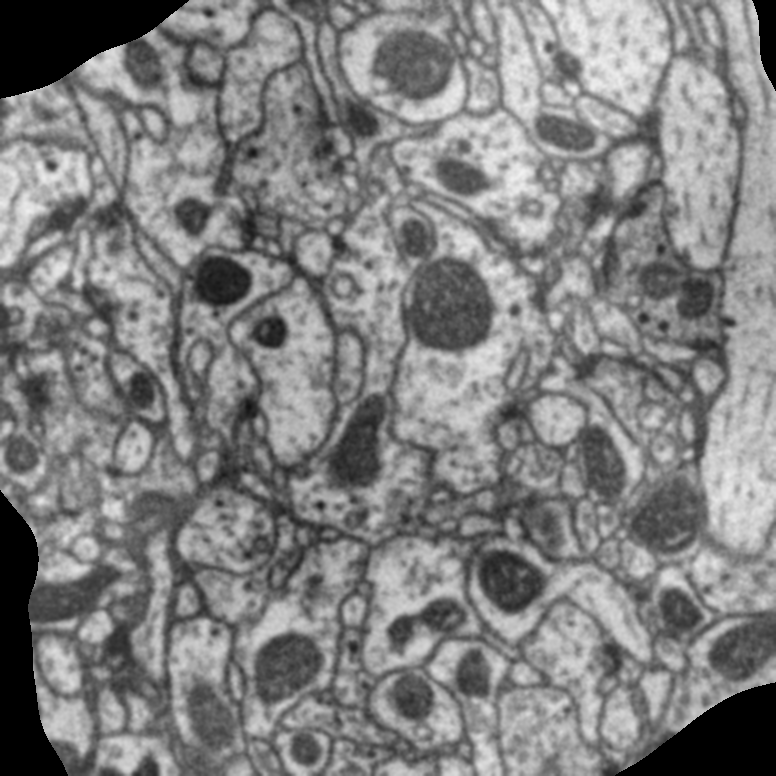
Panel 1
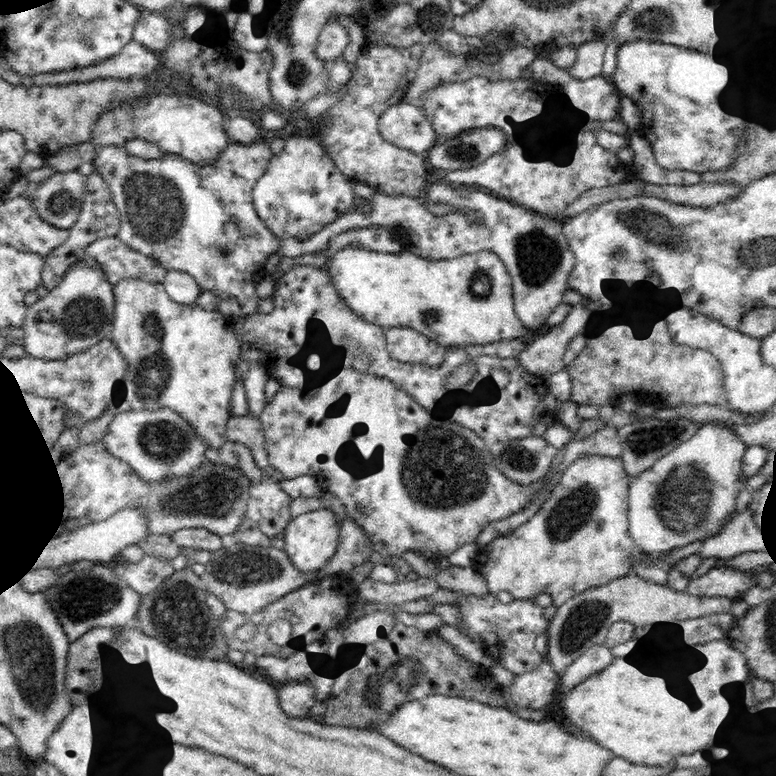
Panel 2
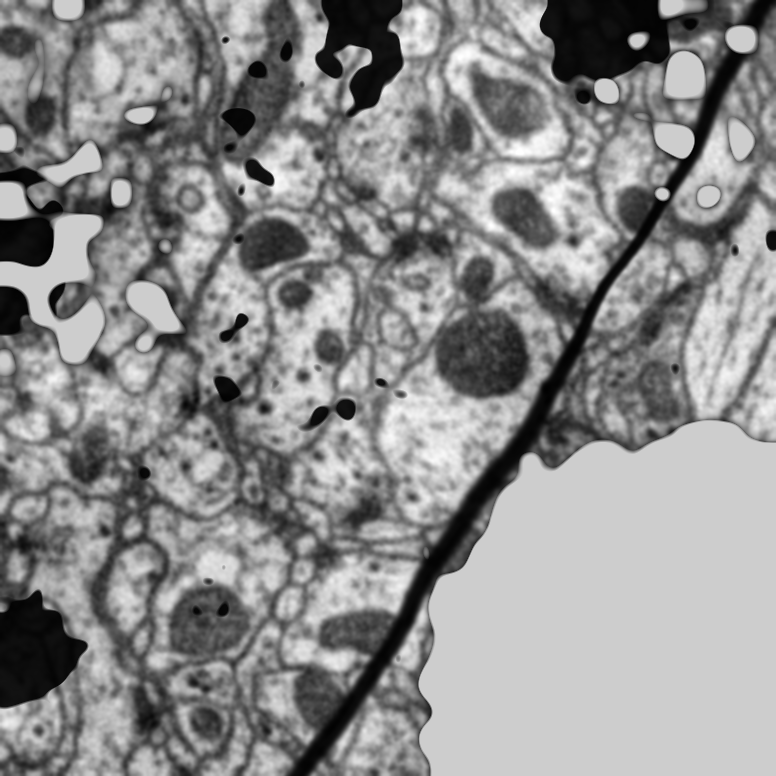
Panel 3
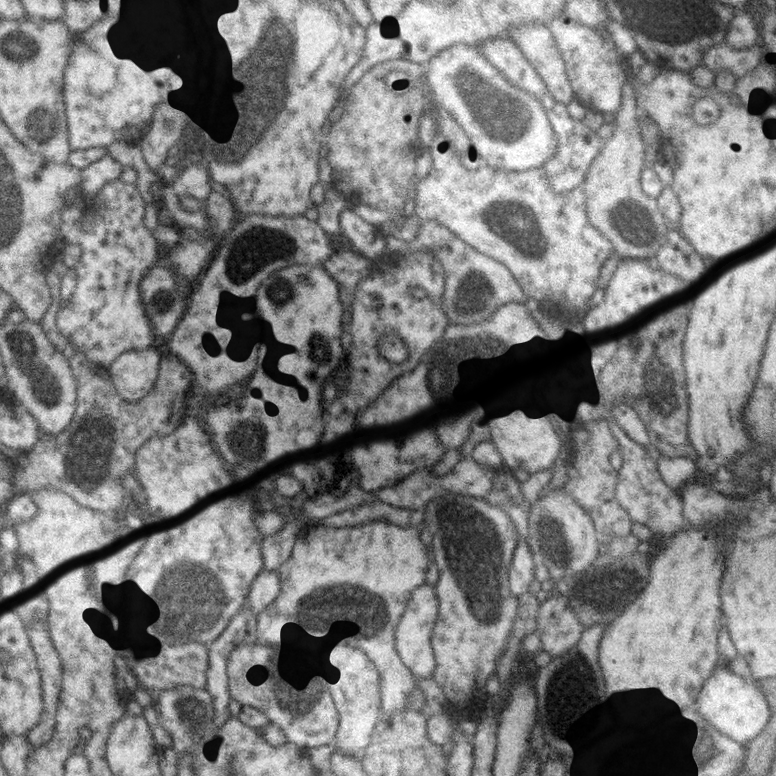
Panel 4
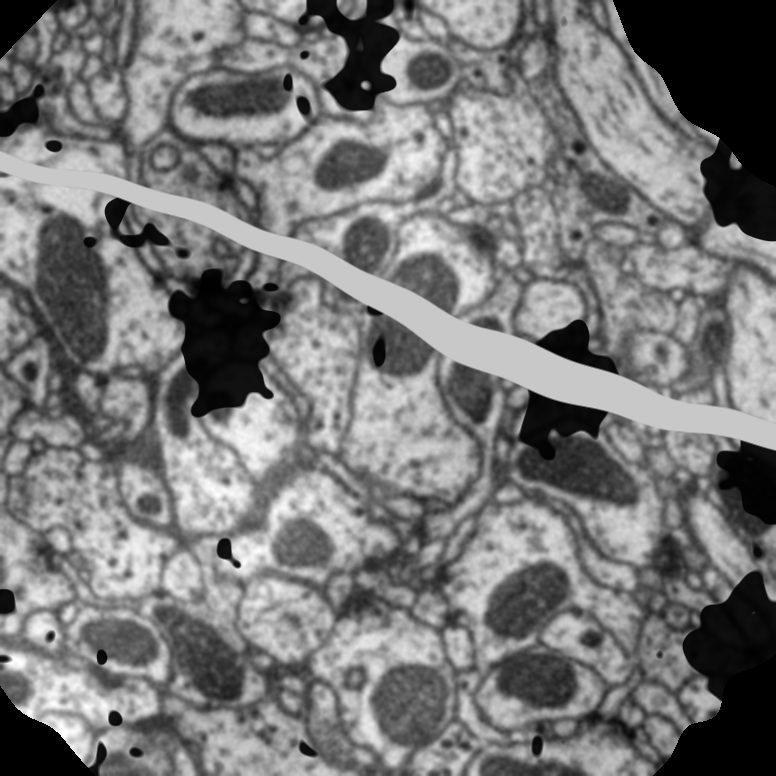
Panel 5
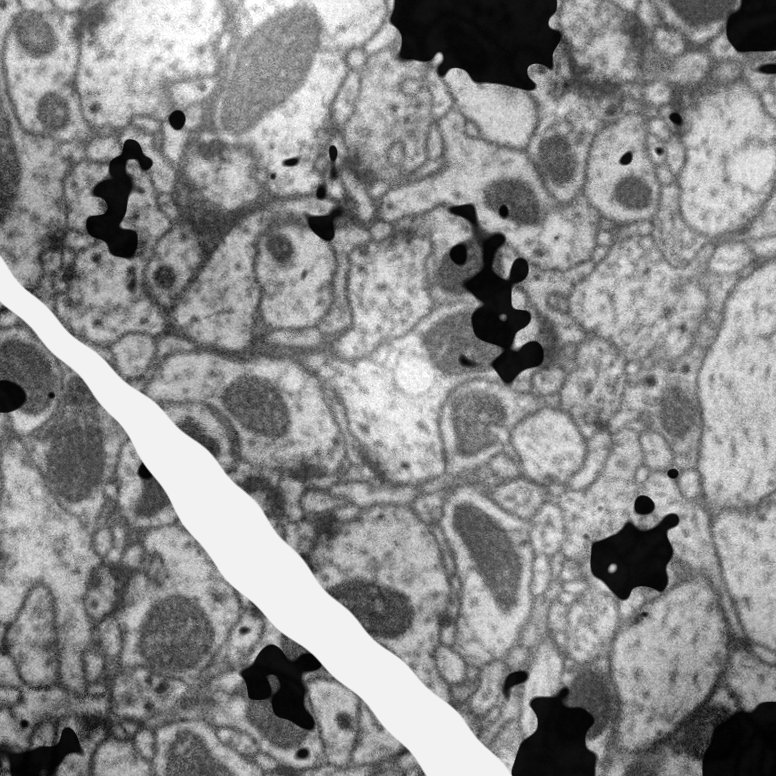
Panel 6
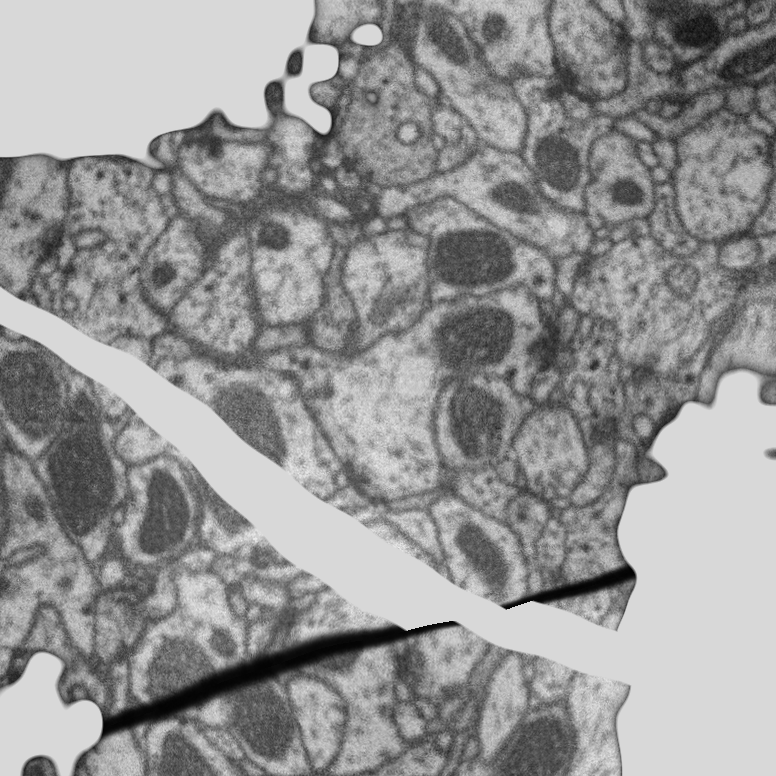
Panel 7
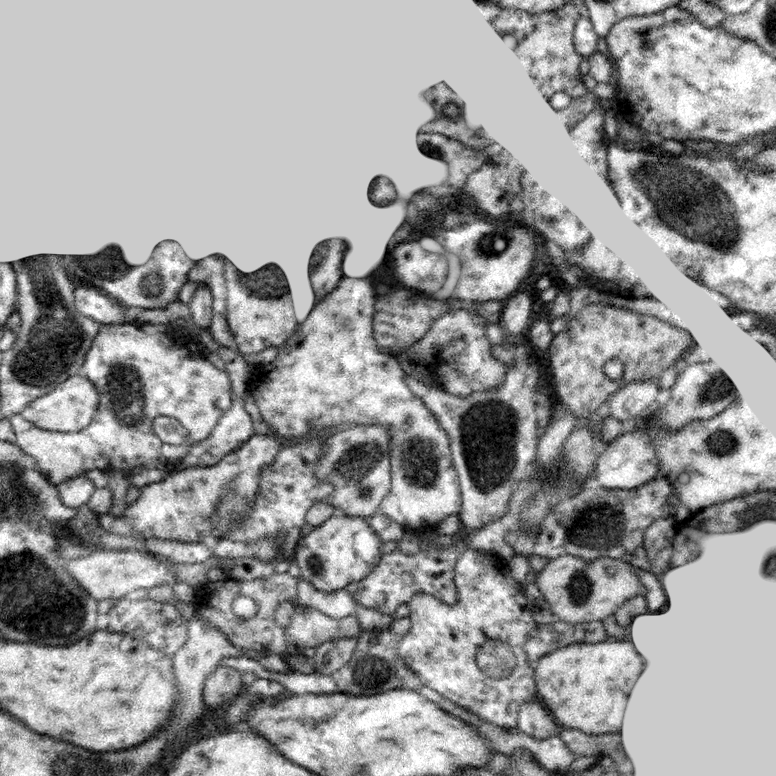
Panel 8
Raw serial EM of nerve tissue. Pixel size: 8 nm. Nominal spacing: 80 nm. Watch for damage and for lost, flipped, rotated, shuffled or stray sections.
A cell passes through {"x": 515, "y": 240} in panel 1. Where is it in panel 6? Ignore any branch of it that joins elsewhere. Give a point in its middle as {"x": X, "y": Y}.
{"x": 501, "y": 190}

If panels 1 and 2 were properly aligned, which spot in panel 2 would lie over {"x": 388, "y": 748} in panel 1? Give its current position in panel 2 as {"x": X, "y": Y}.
{"x": 44, "y": 281}

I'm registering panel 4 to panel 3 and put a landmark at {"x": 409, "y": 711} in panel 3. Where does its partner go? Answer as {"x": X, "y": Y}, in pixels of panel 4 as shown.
{"x": 421, "y": 710}

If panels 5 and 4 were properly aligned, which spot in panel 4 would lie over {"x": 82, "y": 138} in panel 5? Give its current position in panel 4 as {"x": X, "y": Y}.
{"x": 350, "y": 5}

